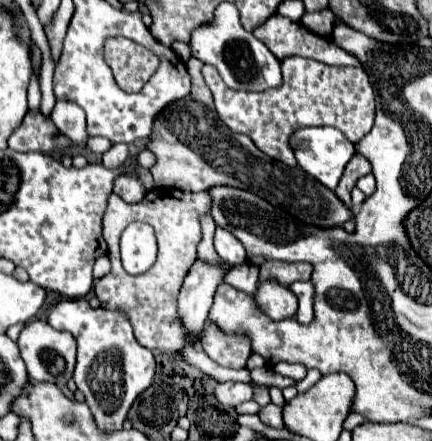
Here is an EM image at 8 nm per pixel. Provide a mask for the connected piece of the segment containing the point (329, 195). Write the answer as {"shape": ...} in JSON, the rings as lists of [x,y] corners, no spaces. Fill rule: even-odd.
{"shape":[[[195,57],[187,61],[193,83],[191,93],[167,105],[159,113],[159,119],[155,119],[155,131],[151,131],[151,139],[147,141],[147,149],[155,155],[155,165],[149,169],[155,185],[181,191],[207,191],[213,185],[231,185],[267,199],[271,205],[285,209],[305,223],[329,227],[349,221],[353,217],[351,209],[347,209],[333,191],[311,179],[303,169],[269,159],[247,135],[231,133],[213,107],[213,97],[205,85],[201,67],[203,63]]]}

